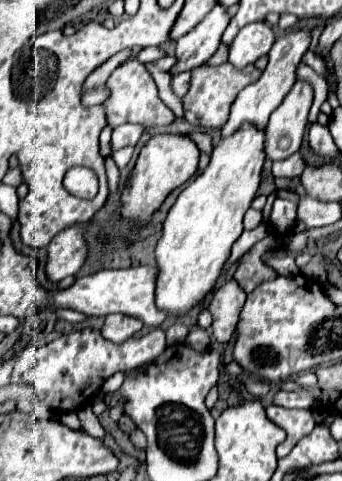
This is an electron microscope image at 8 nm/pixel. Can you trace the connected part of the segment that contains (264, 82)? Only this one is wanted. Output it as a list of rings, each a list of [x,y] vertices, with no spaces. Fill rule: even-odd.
[[[307,30],[287,32],[287,34],[283,34],[283,36],[279,36],[279,38],[275,40],[273,48],[271,48],[269,54],[267,54],[267,58],[269,58],[267,68],[263,70],[263,74],[261,74],[261,78],[259,78],[257,82],[245,86],[245,88],[239,92],[237,100],[235,100],[233,106],[231,106],[231,116],[229,116],[227,124],[225,124],[223,130],[221,130],[221,136],[231,136],[243,122],[251,122],[251,124],[255,124],[257,128],[265,128],[265,126],[267,126],[267,120],[269,120],[271,112],[283,102],[285,94],[287,94],[287,92],[291,90],[291,86],[295,84],[295,80],[297,80],[297,74],[295,74],[295,72],[297,72],[297,66],[299,66],[303,54],[307,52],[309,44],[311,44],[311,34],[309,34]]]

